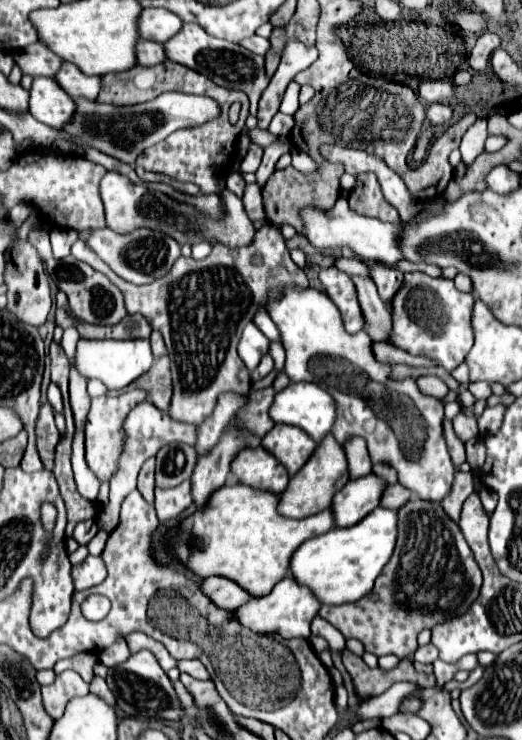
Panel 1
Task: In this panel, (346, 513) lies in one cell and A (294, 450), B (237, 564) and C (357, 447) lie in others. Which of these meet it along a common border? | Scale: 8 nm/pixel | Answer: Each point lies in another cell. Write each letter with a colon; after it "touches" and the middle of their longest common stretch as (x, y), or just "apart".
A: apart
B: touches (332, 517)
C: touches (360, 476)

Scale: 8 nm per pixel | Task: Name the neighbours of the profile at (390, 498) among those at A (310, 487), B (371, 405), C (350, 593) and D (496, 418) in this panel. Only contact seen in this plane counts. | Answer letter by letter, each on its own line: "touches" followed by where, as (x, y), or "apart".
A: apart
B: touches (406, 488)
C: touches (388, 508)
D: apart

